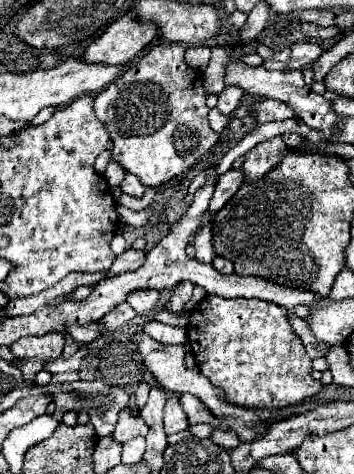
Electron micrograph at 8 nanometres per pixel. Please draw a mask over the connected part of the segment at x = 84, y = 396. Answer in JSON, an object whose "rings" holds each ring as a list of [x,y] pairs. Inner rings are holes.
{"rings":[[[77,380],[77,382],[63,382],[61,386],[55,388],[55,396],[53,396],[53,404],[55,408],[65,408],[67,412],[87,412],[89,420],[95,426],[97,436],[107,436],[113,434],[115,430],[115,422],[117,422],[117,414],[127,408],[131,402],[131,396],[125,392],[125,388],[121,386],[109,386],[103,380]]]}

